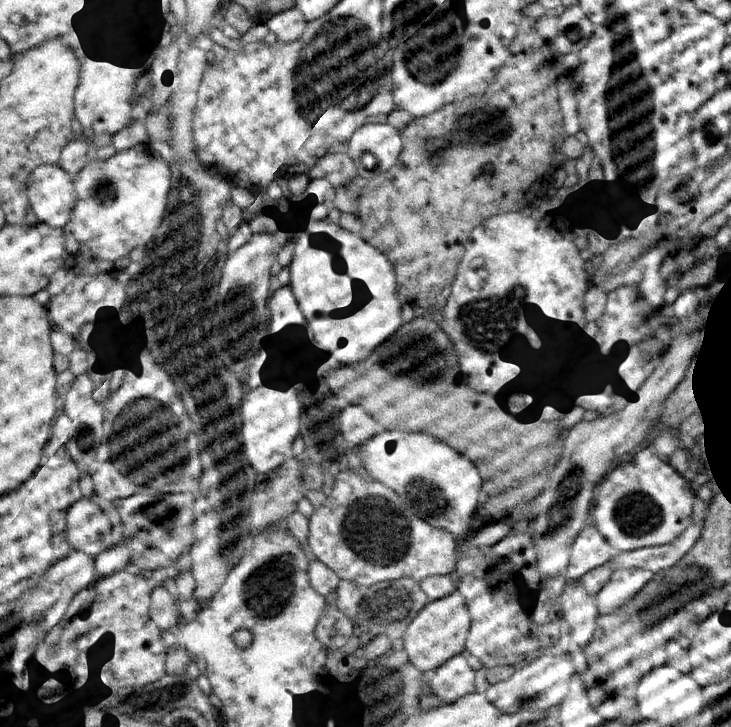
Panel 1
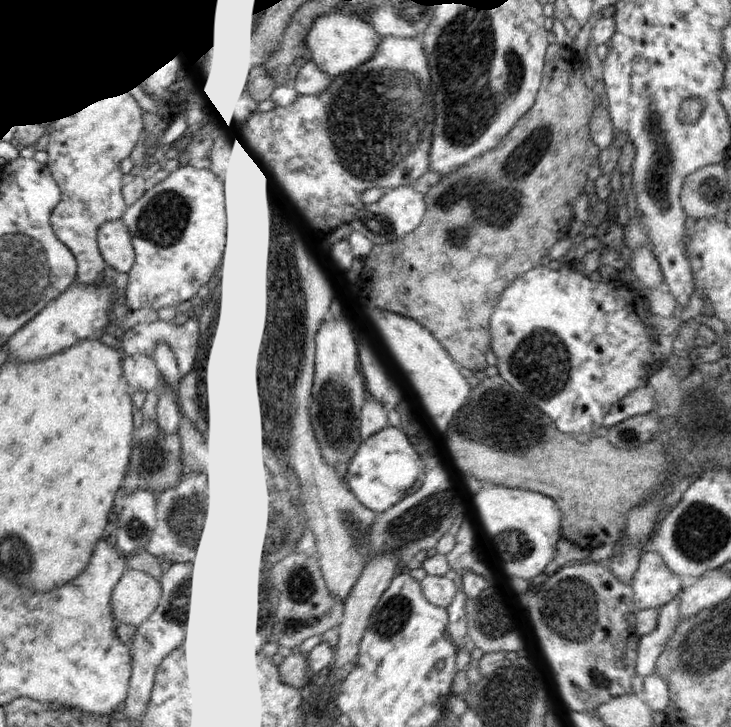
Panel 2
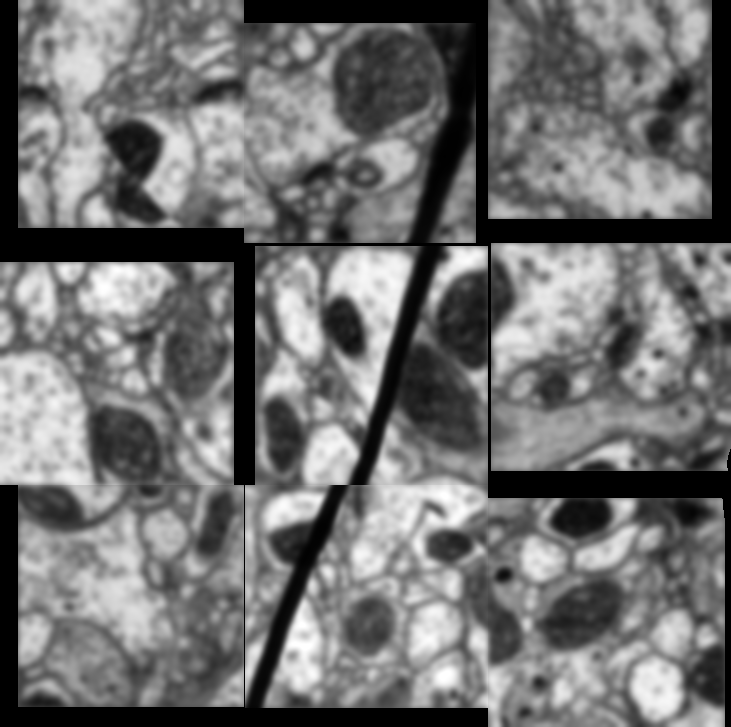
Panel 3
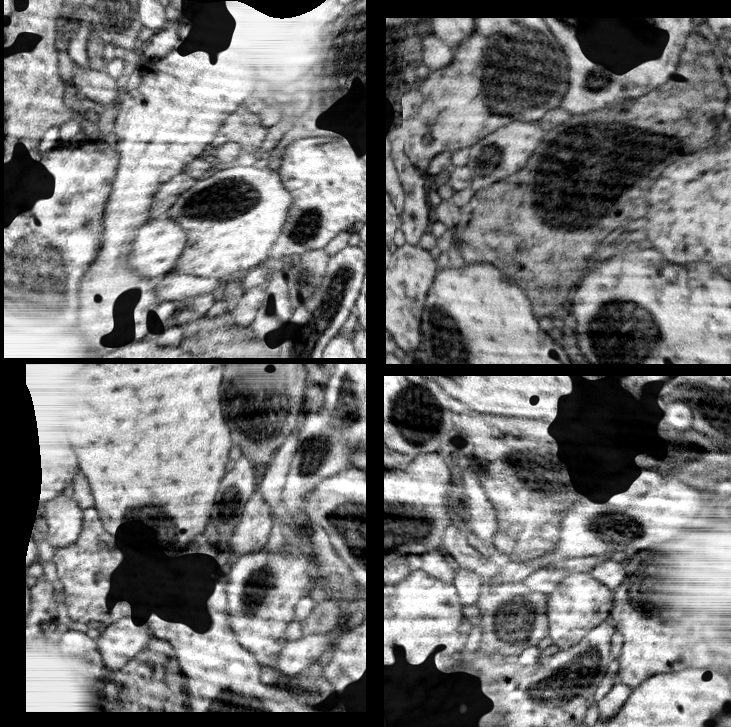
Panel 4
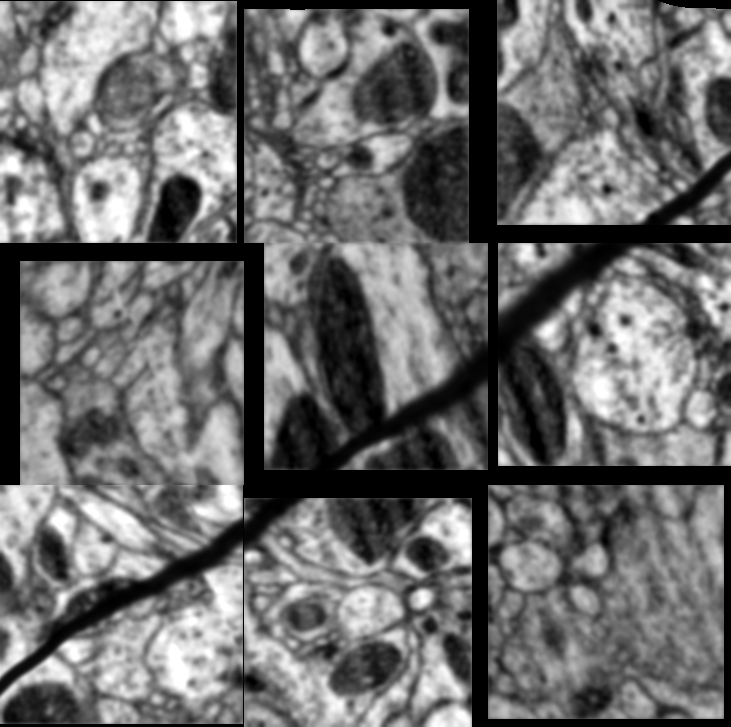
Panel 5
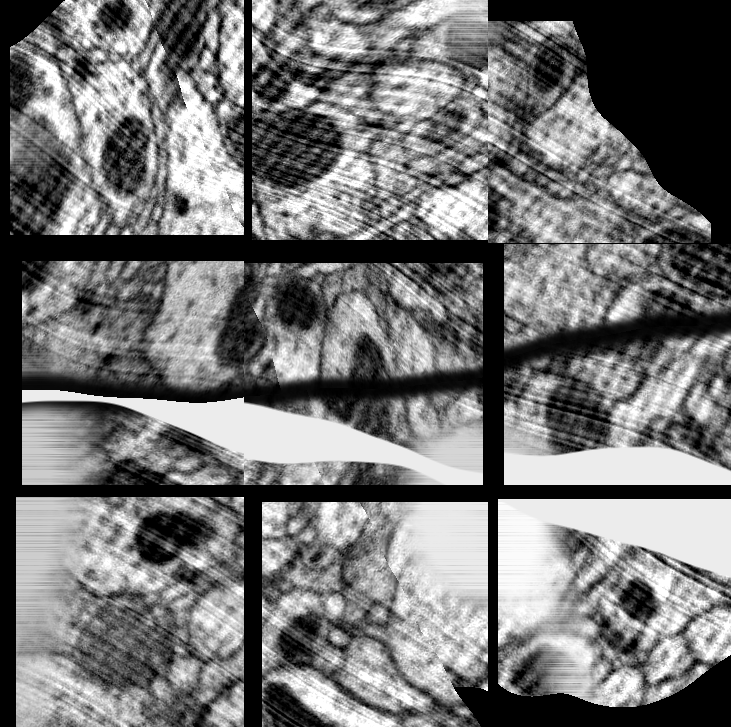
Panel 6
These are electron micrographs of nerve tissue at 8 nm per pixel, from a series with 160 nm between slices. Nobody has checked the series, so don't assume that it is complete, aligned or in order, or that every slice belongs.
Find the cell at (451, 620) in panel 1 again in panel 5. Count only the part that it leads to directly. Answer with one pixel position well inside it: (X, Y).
(370, 609)

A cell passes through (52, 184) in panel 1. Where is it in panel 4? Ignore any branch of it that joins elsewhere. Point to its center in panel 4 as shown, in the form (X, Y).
(160, 246)

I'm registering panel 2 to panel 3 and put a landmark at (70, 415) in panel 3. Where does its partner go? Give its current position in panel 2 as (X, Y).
(105, 426)

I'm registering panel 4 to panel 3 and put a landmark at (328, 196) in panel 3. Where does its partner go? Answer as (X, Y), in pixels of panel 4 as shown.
(452, 190)

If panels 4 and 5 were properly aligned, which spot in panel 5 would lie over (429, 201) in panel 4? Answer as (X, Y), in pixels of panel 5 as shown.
(290, 185)

